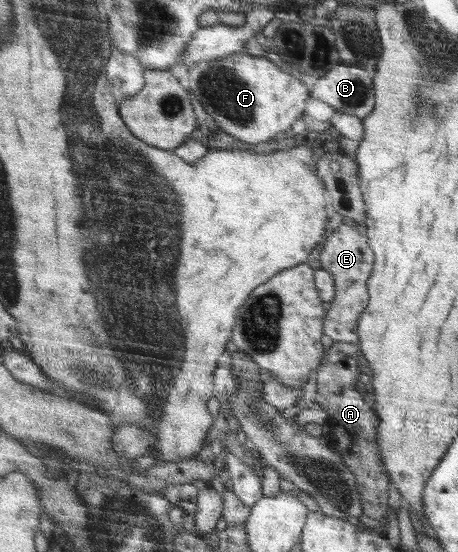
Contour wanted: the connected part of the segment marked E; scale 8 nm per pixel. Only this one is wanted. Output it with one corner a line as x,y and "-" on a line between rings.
347,223
339,225
332,233
327,234
326,240
323,240
319,261
321,268
333,277
335,284
335,297
329,303
331,307
327,309
325,323
327,337
331,337
334,342
357,344
359,317
368,305
367,284
374,267
373,250
369,246
366,234

